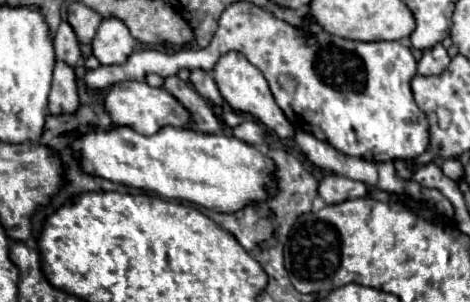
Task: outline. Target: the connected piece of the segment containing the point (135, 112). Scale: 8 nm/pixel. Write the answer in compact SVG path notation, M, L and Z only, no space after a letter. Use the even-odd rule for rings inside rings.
M125 81L113 85L105 95L105 111L111 117L111 125L129 125L141 135L153 135L161 127L185 127L191 121L189 111L165 89L149 87L145 81Z

